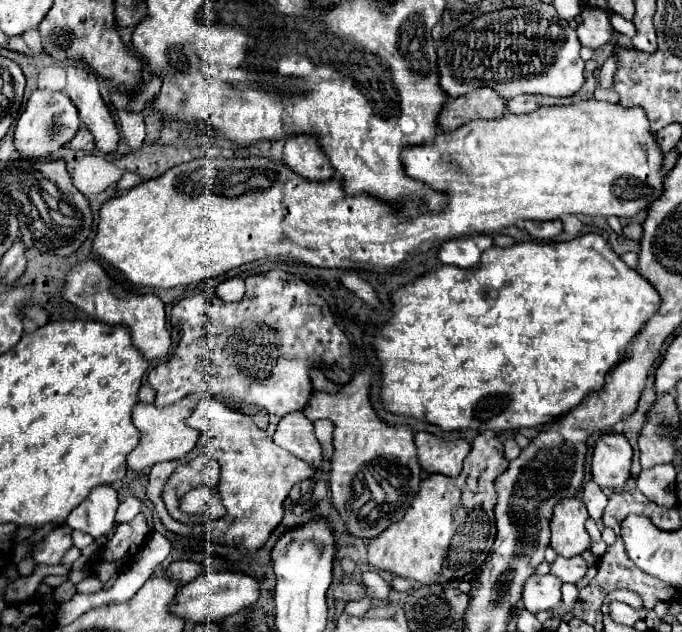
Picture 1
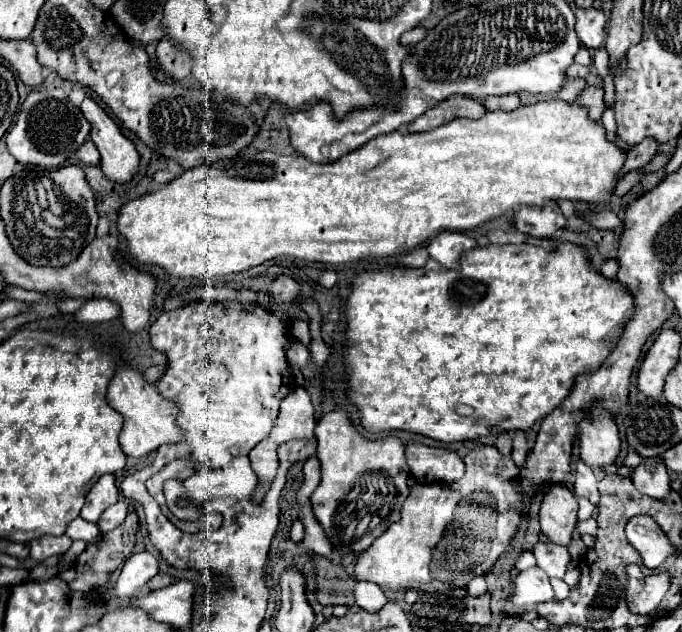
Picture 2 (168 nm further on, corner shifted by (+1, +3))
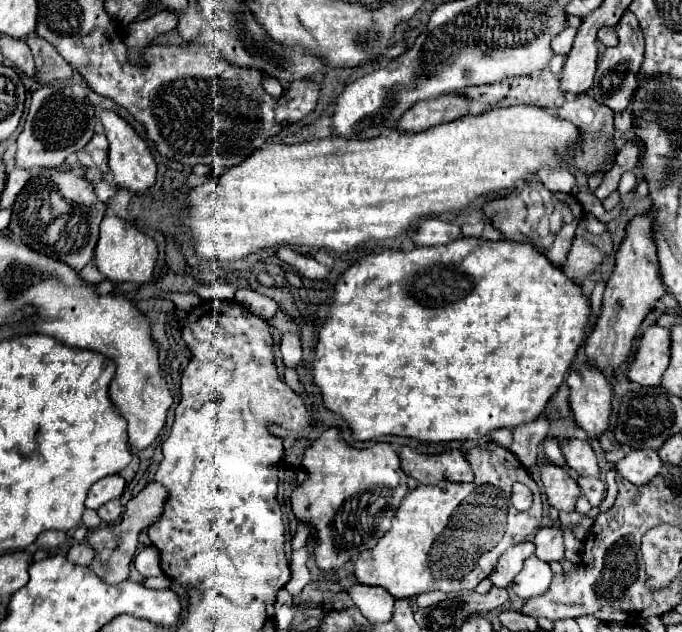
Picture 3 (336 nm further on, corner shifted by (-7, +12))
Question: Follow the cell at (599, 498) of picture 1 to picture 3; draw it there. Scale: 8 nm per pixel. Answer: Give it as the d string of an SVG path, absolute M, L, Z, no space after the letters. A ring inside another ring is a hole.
M576 438L560 440L560 450L562 450L566 464L572 470L576 470L580 476L598 476L600 474L596 454L588 442L576 440Z

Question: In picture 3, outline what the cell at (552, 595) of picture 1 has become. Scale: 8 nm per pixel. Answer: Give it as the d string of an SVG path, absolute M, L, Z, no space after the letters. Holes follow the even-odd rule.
M530 556L522 570L518 572L518 576L514 578L512 582L512 590L522 598L522 600L528 600L528 598L534 598L534 596L540 596L548 590L550 582L552 582L552 570L550 570L550 564L548 562L542 562L538 560L536 556Z

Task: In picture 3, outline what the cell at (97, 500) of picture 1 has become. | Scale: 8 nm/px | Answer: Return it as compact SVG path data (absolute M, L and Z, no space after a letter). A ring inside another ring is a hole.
M114 474L114 476L108 476L108 478L102 478L98 482L94 482L88 490L88 498L86 498L86 508L92 508L92 510L98 510L102 504L114 500L114 498L120 498L122 492L124 492L124 478Z

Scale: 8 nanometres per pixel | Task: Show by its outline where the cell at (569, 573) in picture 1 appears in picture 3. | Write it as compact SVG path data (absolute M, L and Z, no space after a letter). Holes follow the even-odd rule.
M544 526L534 536L536 556L544 562L560 562L564 558L564 540L560 526Z

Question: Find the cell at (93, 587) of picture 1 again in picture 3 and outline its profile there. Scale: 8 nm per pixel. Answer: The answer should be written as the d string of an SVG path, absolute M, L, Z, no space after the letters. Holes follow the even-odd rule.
M86 542L82 544L74 544L70 550L68 550L68 560L74 562L74 564L84 564L88 566L92 562L92 556L96 552L92 552L92 546L88 546Z

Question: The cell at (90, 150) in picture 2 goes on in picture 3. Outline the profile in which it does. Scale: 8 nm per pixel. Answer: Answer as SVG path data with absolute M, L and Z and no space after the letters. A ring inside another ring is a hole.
M104 134L92 136L92 140L78 152L78 162L86 168L98 168L102 174L108 172L108 140Z

